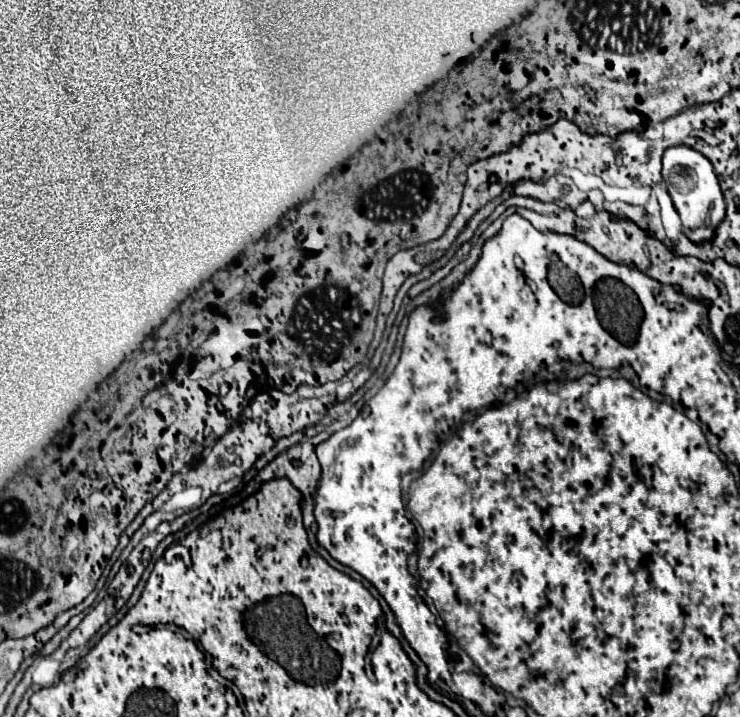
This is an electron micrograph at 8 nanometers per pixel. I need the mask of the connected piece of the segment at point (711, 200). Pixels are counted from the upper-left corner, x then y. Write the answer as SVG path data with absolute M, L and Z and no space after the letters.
M674 145L664 151L662 157L662 177L664 185L672 197L672 203L682 219L684 233L700 243L706 239L712 239L716 225L724 217L724 197L718 185L718 177L714 173L714 167L708 157L704 157L700 151L688 147L688 145Z

